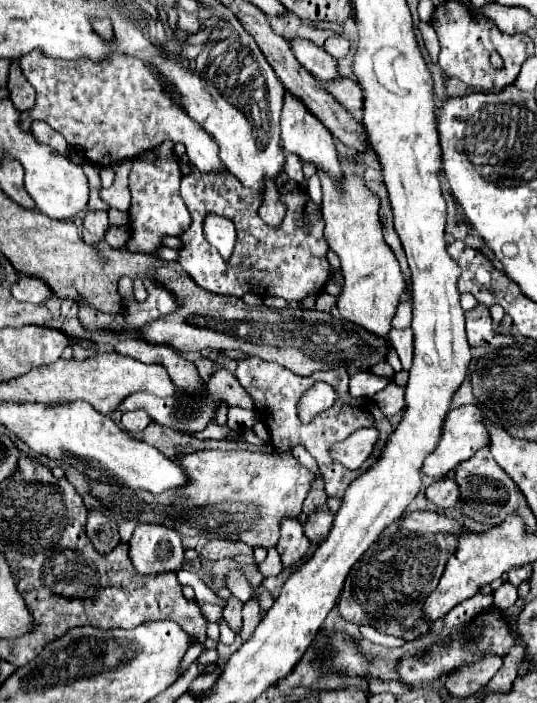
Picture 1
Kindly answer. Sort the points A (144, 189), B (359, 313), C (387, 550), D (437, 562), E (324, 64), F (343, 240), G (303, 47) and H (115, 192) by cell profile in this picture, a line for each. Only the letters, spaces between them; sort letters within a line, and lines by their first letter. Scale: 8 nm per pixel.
A
B F
C D
E G
H

